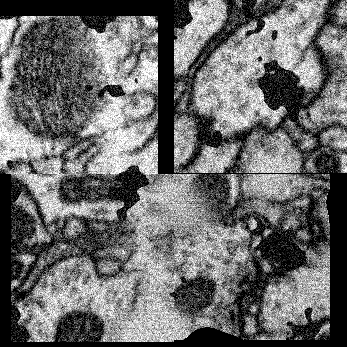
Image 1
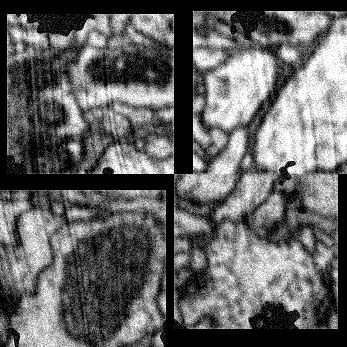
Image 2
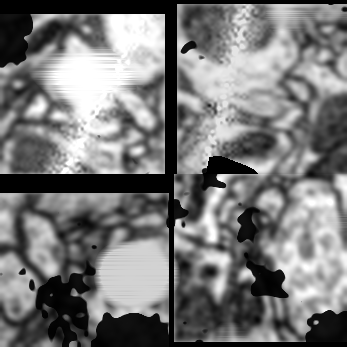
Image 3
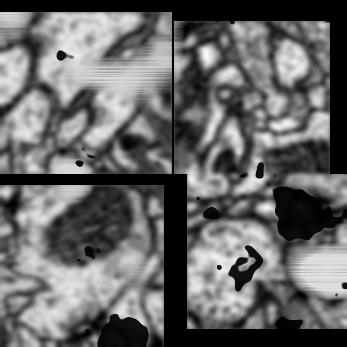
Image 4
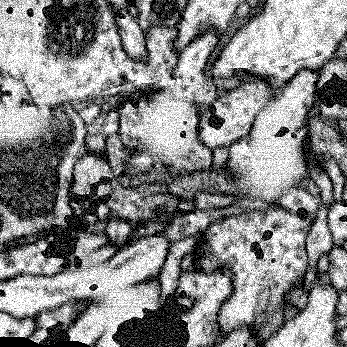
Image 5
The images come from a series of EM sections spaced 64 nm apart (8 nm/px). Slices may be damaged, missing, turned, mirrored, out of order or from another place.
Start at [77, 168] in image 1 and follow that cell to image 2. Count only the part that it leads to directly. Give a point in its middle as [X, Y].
[119, 20]

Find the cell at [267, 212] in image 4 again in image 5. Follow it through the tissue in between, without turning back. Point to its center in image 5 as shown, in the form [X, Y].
[299, 202]

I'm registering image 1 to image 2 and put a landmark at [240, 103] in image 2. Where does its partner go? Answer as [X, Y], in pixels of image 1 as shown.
[187, 45]

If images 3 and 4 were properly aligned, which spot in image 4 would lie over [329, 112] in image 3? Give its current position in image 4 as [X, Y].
[322, 171]

